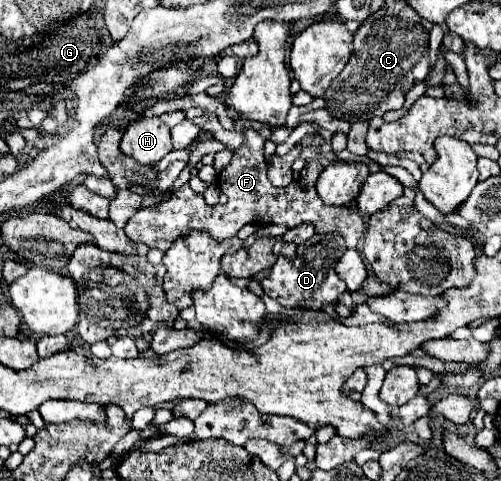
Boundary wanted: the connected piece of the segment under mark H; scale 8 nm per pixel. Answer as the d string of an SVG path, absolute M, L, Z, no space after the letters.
M139 118L125 128L119 148L125 156L149 166L157 164L173 146L169 128L159 118Z

